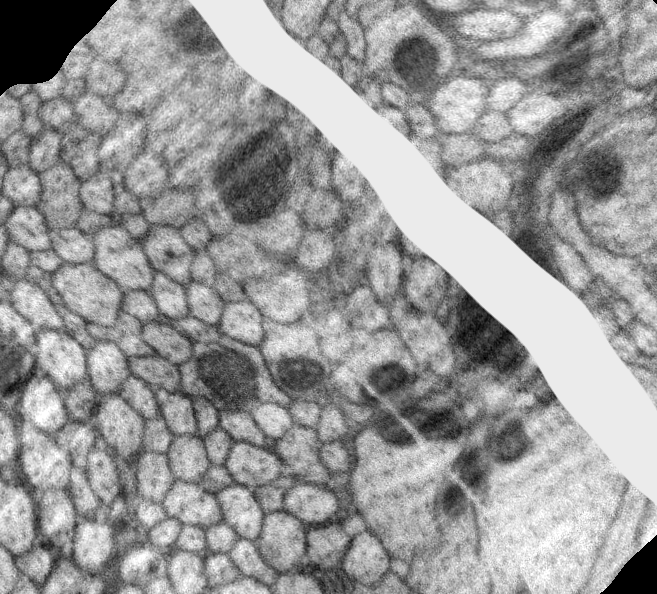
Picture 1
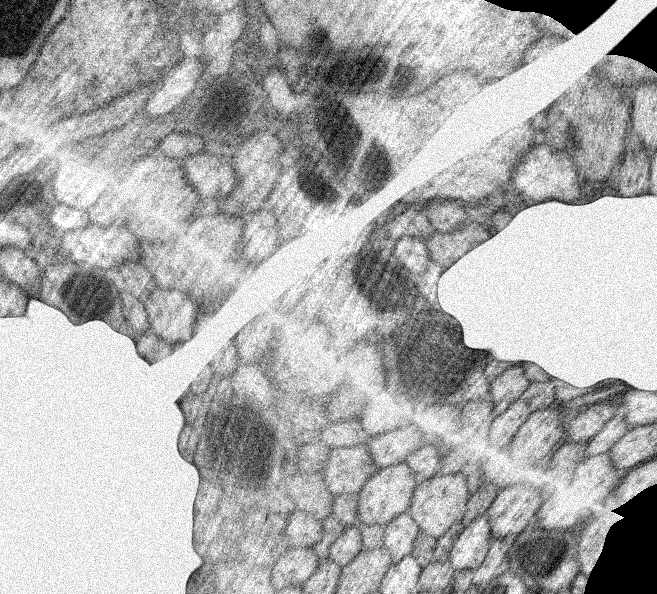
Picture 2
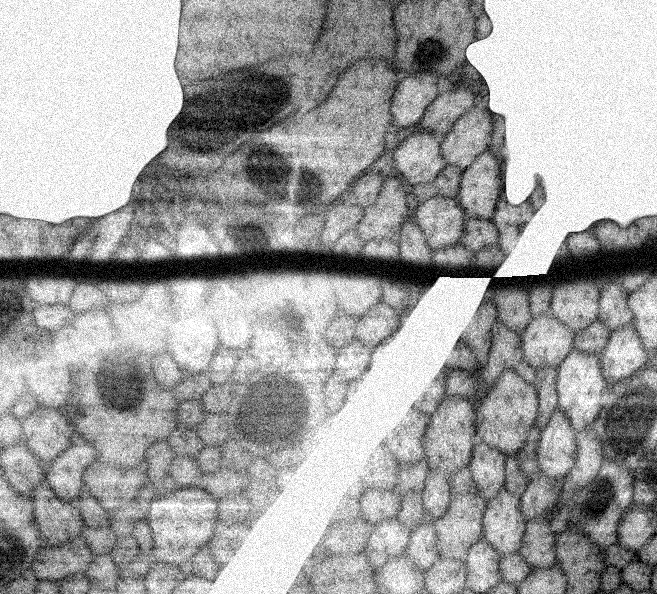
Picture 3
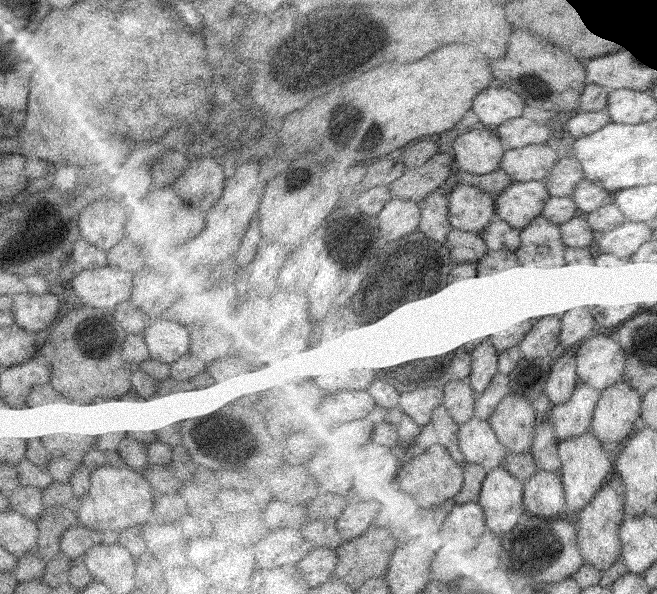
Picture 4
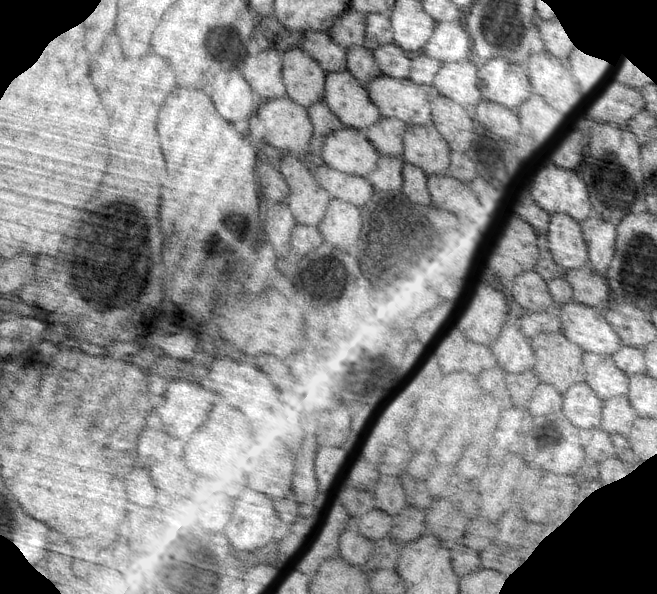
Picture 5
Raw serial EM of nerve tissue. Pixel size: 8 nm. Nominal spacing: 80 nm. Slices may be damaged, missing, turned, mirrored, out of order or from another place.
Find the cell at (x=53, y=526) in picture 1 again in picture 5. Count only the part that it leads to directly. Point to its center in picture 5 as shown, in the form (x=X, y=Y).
(x=551, y=78)

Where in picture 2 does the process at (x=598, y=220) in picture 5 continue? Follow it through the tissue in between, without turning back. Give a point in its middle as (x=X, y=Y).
(x=498, y=556)

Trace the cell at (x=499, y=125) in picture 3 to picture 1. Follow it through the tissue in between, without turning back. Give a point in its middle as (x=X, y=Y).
(x=242, y=554)

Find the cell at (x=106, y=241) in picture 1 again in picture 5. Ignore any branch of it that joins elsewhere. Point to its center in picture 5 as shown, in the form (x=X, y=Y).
(x=480, y=309)

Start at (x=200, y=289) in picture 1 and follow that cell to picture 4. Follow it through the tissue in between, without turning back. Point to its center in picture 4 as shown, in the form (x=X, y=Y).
(x=349, y=407)

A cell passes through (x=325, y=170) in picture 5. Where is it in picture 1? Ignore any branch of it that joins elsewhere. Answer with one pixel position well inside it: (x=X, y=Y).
(x=237, y=425)

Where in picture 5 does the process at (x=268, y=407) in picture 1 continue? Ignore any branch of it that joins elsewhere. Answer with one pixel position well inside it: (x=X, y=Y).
(x=341, y=226)

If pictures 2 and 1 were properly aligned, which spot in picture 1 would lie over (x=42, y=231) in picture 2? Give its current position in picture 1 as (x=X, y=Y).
(x=512, y=67)

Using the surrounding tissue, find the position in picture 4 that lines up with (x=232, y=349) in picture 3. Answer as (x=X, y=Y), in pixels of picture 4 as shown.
(x=199, y=361)

